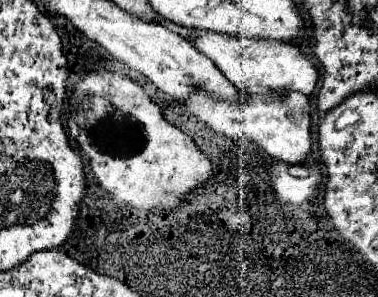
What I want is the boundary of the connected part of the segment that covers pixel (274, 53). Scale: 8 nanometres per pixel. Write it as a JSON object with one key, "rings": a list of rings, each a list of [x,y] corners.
{"rings":[[[192,28],[190,44],[208,56],[218,70],[242,92],[272,92],[272,90],[298,90],[302,94],[312,94],[316,88],[318,72],[296,46],[280,40],[250,40],[240,36],[222,36],[220,32],[208,32]]]}

